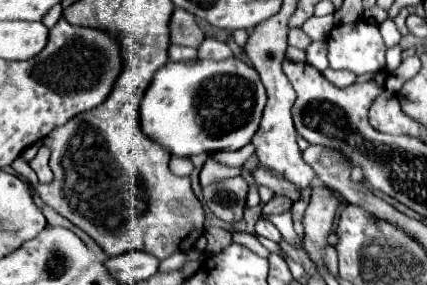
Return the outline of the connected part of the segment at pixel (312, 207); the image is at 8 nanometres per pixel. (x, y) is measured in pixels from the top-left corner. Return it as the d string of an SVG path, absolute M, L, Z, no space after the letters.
M315 187L311 189L311 203L305 211L305 219L303 219L303 239L307 245L307 251L311 255L313 261L323 263L321 261L321 247L325 247L325 239L327 233L333 229L333 221L337 215L341 201L339 197L335 197L335 193L327 187Z

